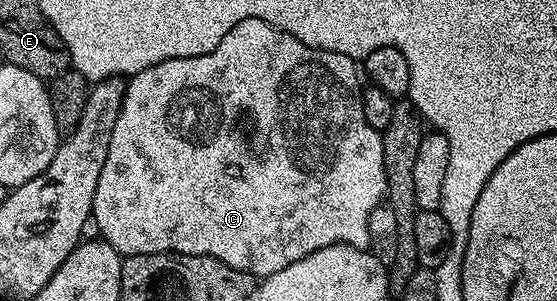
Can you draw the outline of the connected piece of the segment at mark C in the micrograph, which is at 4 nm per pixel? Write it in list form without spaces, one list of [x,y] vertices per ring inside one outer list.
[[[248,18],[244,22],[232,26],[232,30],[228,30],[228,34],[224,34],[224,38],[220,38],[220,46],[216,46],[216,50],[212,50],[208,54],[200,54],[192,58],[168,58],[164,62],[156,62],[156,66],[148,66],[143,72],[137,72],[135,76],[129,77],[120,116],[116,118],[116,126],[112,126],[112,142],[108,142],[108,158],[104,158],[104,170],[100,170],[100,182],[96,182],[92,224],[93,227],[98,227],[97,235],[101,239],[108,241],[124,258],[139,256],[140,254],[156,254],[157,252],[211,256],[236,270],[247,272],[249,276],[255,278],[265,278],[276,274],[276,270],[284,270],[284,266],[292,266],[292,262],[296,262],[324,246],[344,243],[351,244],[357,248],[366,248],[370,242],[372,210],[376,210],[376,206],[387,199],[387,192],[382,133],[372,130],[372,126],[368,126],[368,122],[364,119],[364,106],[362,105],[363,87],[359,65],[352,58],[348,58],[344,54],[332,54],[328,50],[320,50],[319,48],[308,46],[304,42],[297,40],[292,34],[288,34],[279,28],[273,28],[271,24],[264,22],[260,18]]]

